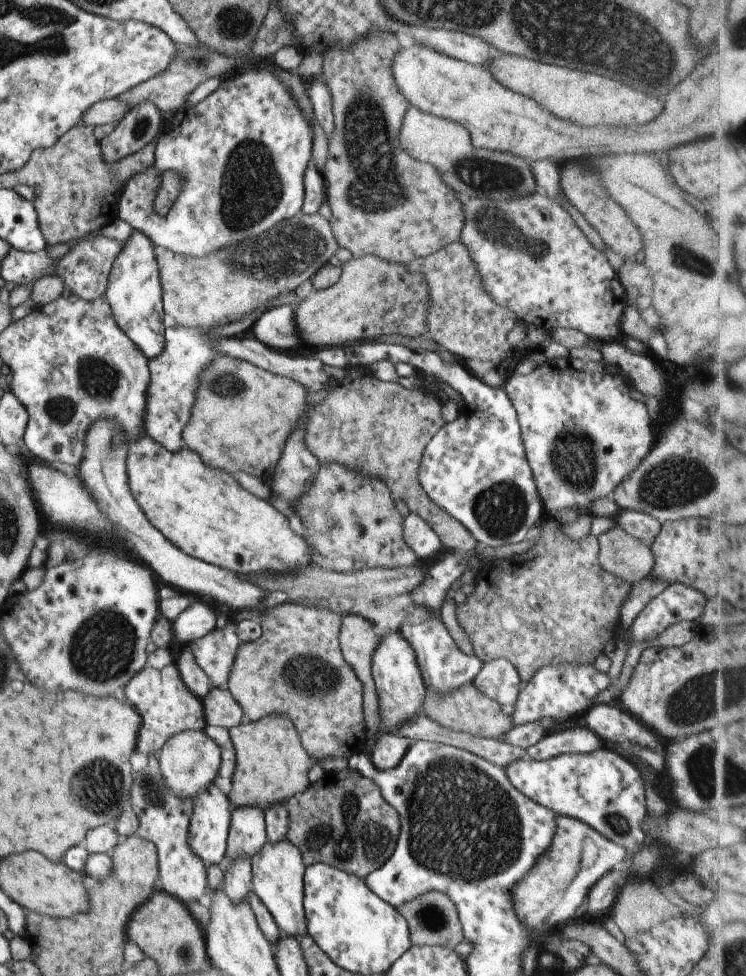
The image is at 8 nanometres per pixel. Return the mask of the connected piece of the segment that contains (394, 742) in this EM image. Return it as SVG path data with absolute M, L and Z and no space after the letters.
M398 732L384 734L372 748L369 754L371 762L378 770L390 770L400 764L404 754L408 752L410 738L400 735Z

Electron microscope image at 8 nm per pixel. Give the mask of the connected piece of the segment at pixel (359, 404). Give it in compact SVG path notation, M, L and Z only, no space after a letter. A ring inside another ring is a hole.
M217 353L214 356L214 362L212 362L212 364L210 364L200 376L200 386L198 386L196 402L194 402L194 406L192 406L192 416L190 416L190 422L186 424L186 428L182 430L184 448L196 451L196 454L202 458L202 462L204 462L204 464L208 464L210 468L226 470L226 472L230 472L230 474L234 474L234 472L238 472L238 470L240 470L240 472L248 472L248 474L252 474L252 476L264 478L264 476L270 476L270 474L272 474L272 470L276 468L276 462L278 462L278 458L280 458L280 454L282 454L282 450L284 450L286 438L288 438L288 436L298 428L298 424L300 424L300 422L304 422L304 432L306 432L306 434L304 434L304 444L306 444L306 448L312 452L319 462L338 462L338 464L342 464L344 468L348 468L348 470L352 470L352 472L360 472L360 474L362 474L362 476L366 476L366 478L368 478L368 476L378 476L380 480L386 480L386 484L388 484L388 488L390 488L393 498L396 498L396 500L402 500L402 502L408 506L410 513L417 514L422 518L422 520L425 520L428 523L428 526L436 532L436 536L440 538L443 548L450 548L450 550L454 550L456 552L474 551L477 543L474 535L463 524L460 524L454 516L450 516L448 512L441 509L435 502L432 502L430 497L424 492L419 481L419 468L424 449L427 447L430 440L438 434L438 430L446 424L442 417L443 401L436 397L433 392L428 392L428 394L426 394L424 390L422 390L422 392L416 392L416 390L402 388L400 384L382 384L382 386L376 386L376 382L374 382L372 378L370 378L370 384L368 384L368 382L366 382L366 378L364 378L364 376L369 374L369 368L366 368L366 366L348 367L348 370L350 370L350 372L348 372L348 376L356 376L352 382L346 382L346 378L344 378L344 380L340 380L340 382L334 382L334 384L330 384L330 390L328 390L326 398L324 398L320 404L308 404L308 390L306 390L302 384L298 384L296 380L292 380L292 378L284 378L284 376L278 376L278 374L270 374L270 372L262 370L259 366L252 366L250 362L246 362L245 360ZM366 394L368 394L368 398L376 400L376 402L374 402L374 406L372 406L370 410L368 410L368 408L364 408L364 404L366 404L364 396L366 396Z

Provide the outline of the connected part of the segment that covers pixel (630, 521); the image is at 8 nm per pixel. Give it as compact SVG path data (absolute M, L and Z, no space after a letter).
M624 512L618 513L619 527L630 537L642 540L642 544L651 546L661 531L661 522L645 512Z

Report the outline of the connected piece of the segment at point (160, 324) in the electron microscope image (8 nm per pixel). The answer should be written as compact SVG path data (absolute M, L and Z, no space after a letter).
M134 230L131 238L123 242L122 252L118 254L110 274L104 294L116 324L130 340L140 348L142 354L152 360L164 350L164 309L160 282L160 268L154 252L152 238L146 238L140 230Z

